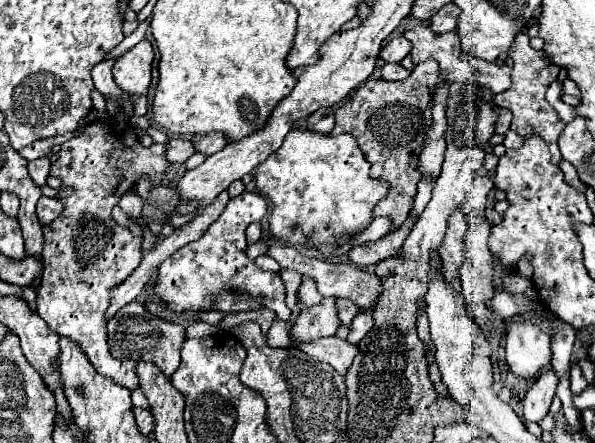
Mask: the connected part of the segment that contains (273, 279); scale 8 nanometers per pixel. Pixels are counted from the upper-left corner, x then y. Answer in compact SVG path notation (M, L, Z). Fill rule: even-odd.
M242 192L240 196L232 198L220 218L210 224L204 238L182 246L178 252L168 256L158 266L158 282L156 294L168 304L170 310L212 310L212 296L220 290L246 290L256 296L264 296L264 306L274 310L280 320L290 320L292 312L286 306L286 290L280 274L264 272L254 266L252 260L246 256L246 236L244 230L254 220L262 220L266 214L268 204L266 198L256 192Z

